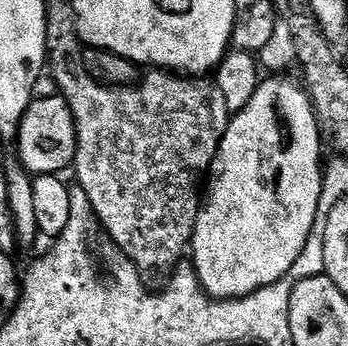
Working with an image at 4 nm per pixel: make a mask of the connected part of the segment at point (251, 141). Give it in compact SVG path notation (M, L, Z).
M269 77L269 80L266 78L261 81L246 107L230 118L229 128L221 139L221 148L213 158L211 174L207 179L207 197L201 200L201 209L197 213L191 240L191 255L193 251L191 266L196 271L201 287L207 292L210 299L220 299L222 301L241 299L245 295L251 295L259 289L270 287L272 283L277 283L279 280L286 278L289 270L293 267L293 262L296 261L299 253L304 249L305 242L309 240L309 234L315 230L316 223L313 222L317 218L319 219L317 206L321 200L321 177L323 174L321 145L323 146L323 138L317 127L317 118L313 113L313 104L310 103L308 94L298 84L297 87L289 80L289 77Z

